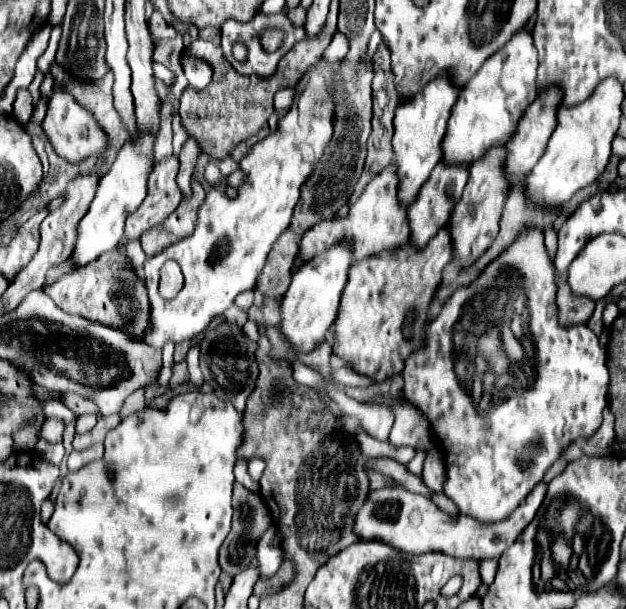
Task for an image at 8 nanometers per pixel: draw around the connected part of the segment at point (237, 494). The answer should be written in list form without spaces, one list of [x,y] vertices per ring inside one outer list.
[[[240,483],[234,485],[232,507],[234,507],[232,531],[220,547],[220,567],[222,567],[222,571],[236,575],[236,573],[250,567],[250,561],[256,555],[256,545],[262,539],[262,535],[272,527],[272,519],[270,519],[270,509],[266,507],[266,503],[262,503],[260,493],[252,493],[250,489],[242,487]]]

